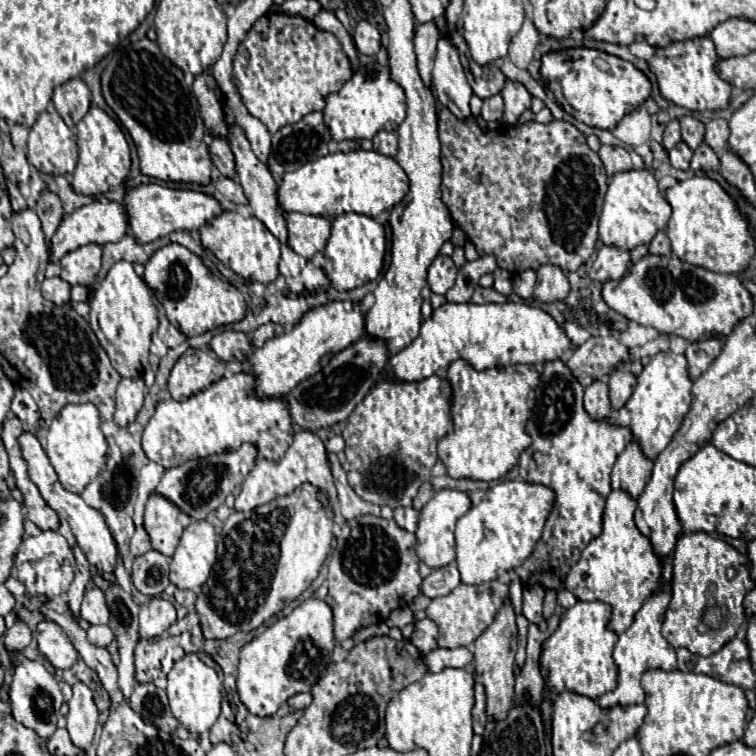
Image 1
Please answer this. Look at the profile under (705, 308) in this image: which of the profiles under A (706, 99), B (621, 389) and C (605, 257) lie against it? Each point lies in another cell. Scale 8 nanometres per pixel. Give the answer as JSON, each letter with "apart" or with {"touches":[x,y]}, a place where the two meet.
{"A":"apart","B":"apart","C":{"touches":[619,276]}}

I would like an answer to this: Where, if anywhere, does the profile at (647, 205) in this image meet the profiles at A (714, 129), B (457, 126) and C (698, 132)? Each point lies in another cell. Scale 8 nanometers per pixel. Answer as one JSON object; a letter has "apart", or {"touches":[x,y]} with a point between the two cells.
{"A":"apart","B":{"touches":[601,211]},"C":"apart"}

